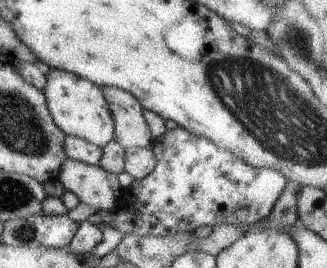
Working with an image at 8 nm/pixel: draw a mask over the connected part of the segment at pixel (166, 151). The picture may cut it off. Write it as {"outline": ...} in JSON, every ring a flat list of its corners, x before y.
{"outline":[[174,128,167,130,152,143,156,166,148,176,134,179,127,189,121,191,121,198,112,213,112,220,108,225,120,230,125,237,128,232,136,232,140,236,152,235,167,237,179,233,193,233,202,226,218,226,220,224,244,224,249,226,260,220,265,220,272,212,274,204,286,188,287,178,272,169,256,168,248,164,244,158,226,152,212,144,208,138,196,136,184,130]]}

